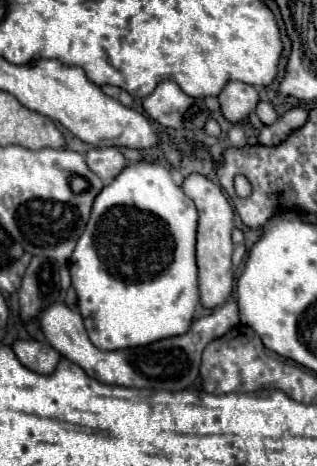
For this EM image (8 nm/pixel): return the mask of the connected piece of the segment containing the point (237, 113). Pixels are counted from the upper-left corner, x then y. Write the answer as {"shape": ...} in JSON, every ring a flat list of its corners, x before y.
{"shape":[[229,81,217,99,225,119,241,121,255,109,259,95,253,85,247,85,241,81]]}

